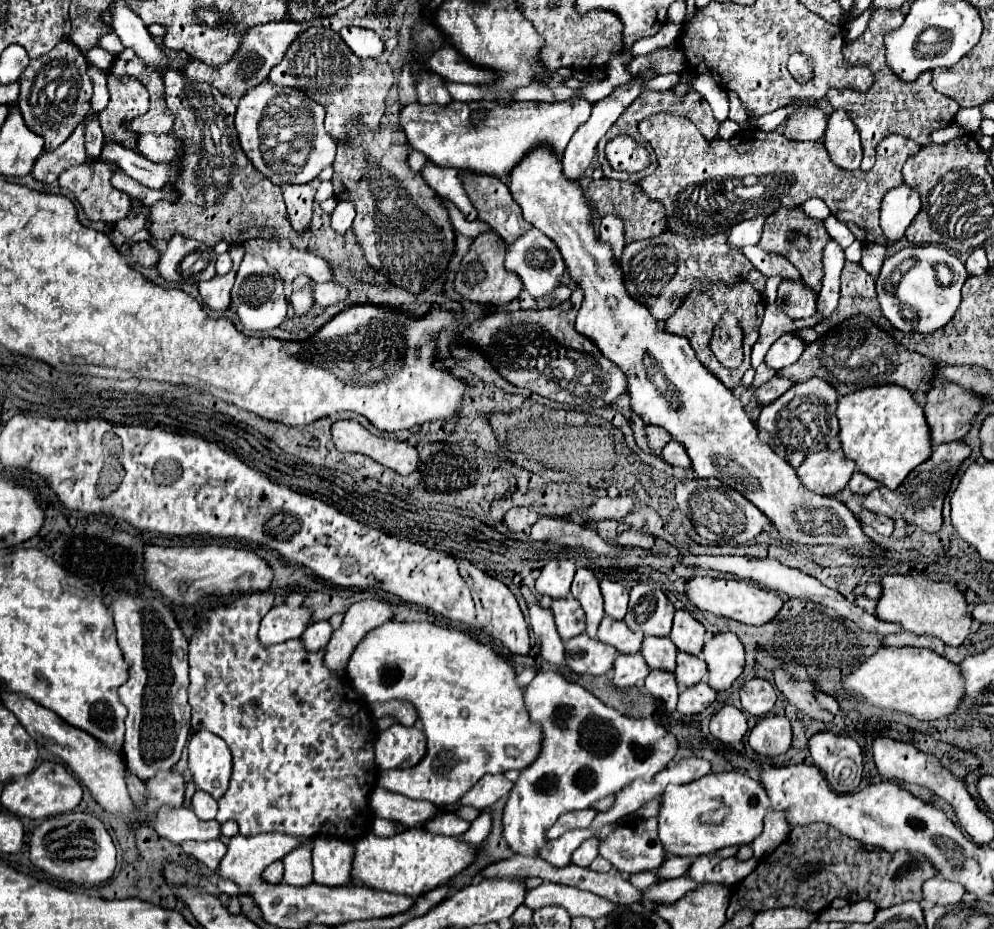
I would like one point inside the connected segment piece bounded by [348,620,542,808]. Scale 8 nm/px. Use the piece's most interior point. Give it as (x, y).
(471, 709)

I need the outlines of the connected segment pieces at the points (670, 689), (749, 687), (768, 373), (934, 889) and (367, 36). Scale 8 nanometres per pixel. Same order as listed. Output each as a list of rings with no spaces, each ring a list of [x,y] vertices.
[[[650,670],[646,678],[646,690],[658,698],[668,712],[676,710],[676,698],[678,698],[678,688],[676,688],[676,678],[672,672],[664,670]]]
[[[752,678],[752,680],[744,682],[744,686],[740,688],[740,700],[742,700],[744,712],[748,712],[756,718],[762,718],[774,708],[776,692],[768,680]]]
[[[764,362],[756,368],[756,376],[754,376],[754,386],[762,386],[764,382],[768,382],[772,376],[776,374],[776,370],[770,370]]]
[[[930,878],[922,884],[922,896],[926,902],[932,904],[956,904],[960,902],[964,894],[964,888],[958,882],[948,882],[948,880],[940,880],[940,878]]]
[[[348,26],[340,30],[340,36],[350,46],[350,50],[360,58],[378,58],[384,52],[382,38],[368,28]]]

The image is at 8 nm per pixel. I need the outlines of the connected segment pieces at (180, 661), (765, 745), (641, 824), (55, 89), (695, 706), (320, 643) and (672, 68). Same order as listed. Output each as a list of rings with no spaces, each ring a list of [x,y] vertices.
[[[118,596],[112,604],[114,622],[118,630],[118,644],[122,648],[124,660],[128,668],[128,682],[118,688],[120,702],[128,708],[126,718],[126,742],[124,742],[124,758],[126,766],[138,778],[152,778],[158,770],[172,768],[182,754],[182,748],[188,738],[190,730],[190,704],[188,704],[188,640],[184,638],[182,630],[178,628],[172,612],[162,604],[160,598],[132,598],[132,596]]]
[[[784,716],[762,718],[748,736],[750,748],[760,756],[784,754],[792,744],[792,728]]]
[[[656,818],[618,826],[604,842],[600,842],[600,856],[624,874],[656,870],[664,860]]]
[[[62,40],[50,54],[44,54],[42,58],[30,60],[28,68],[20,76],[20,96],[18,106],[24,116],[26,126],[44,138],[44,148],[56,150],[66,138],[74,132],[74,128],[84,120],[90,98],[92,98],[92,82],[86,74],[86,58],[82,52],[70,42]]]
[[[700,682],[698,686],[692,686],[692,688],[686,688],[680,692],[678,712],[680,714],[698,714],[704,708],[708,708],[714,702],[714,698],[716,698],[716,692],[706,682]]]
[[[314,622],[304,630],[304,634],[300,636],[300,642],[306,650],[318,652],[326,646],[326,642],[330,640],[330,634],[332,634],[332,628],[328,622]]]
[[[662,48],[648,56],[632,58],[628,72],[632,78],[636,78],[638,74],[646,74],[646,70],[654,70],[656,74],[670,74],[670,72],[682,72],[684,68],[686,68],[686,60],[680,48],[668,48],[668,50]]]

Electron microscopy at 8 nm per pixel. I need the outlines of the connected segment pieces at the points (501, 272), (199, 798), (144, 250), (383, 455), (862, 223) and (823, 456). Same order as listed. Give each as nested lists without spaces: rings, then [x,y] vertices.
[[[490,230],[490,232],[480,234],[472,242],[470,250],[466,252],[466,256],[460,262],[460,270],[458,270],[456,282],[454,282],[456,292],[460,296],[468,298],[470,302],[492,304],[498,308],[504,308],[508,302],[518,298],[522,292],[522,280],[516,274],[512,274],[510,270],[506,270],[504,256],[506,256],[506,242],[502,242],[496,232]]]
[[[196,790],[196,794],[192,796],[192,810],[200,820],[214,820],[218,812],[218,804],[210,794]]]
[[[136,242],[130,246],[130,254],[132,254],[132,260],[144,268],[152,268],[156,266],[158,262],[158,250],[150,244],[150,242]]]
[[[338,420],[332,426],[332,440],[340,452],[360,452],[378,464],[396,470],[398,474],[412,474],[418,468],[418,452],[406,442],[384,440],[370,434],[356,420]]]
[[[654,114],[638,124],[638,132],[654,146],[658,168],[652,176],[636,184],[648,198],[664,206],[666,230],[682,234],[684,238],[726,234],[742,220],[756,218],[758,214],[772,214],[780,206],[802,206],[808,198],[820,198],[840,222],[848,224],[850,232],[860,242],[882,242],[884,238],[878,224],[880,202],[888,190],[904,182],[902,166],[920,150],[912,140],[892,134],[878,144],[872,170],[850,172],[832,164],[822,142],[792,142],[776,130],[764,132],[752,128],[740,130],[738,136],[730,140],[706,140],[690,120]]]
[[[820,450],[806,456],[796,472],[808,490],[834,496],[848,484],[854,472],[854,462],[848,460],[842,450]]]

